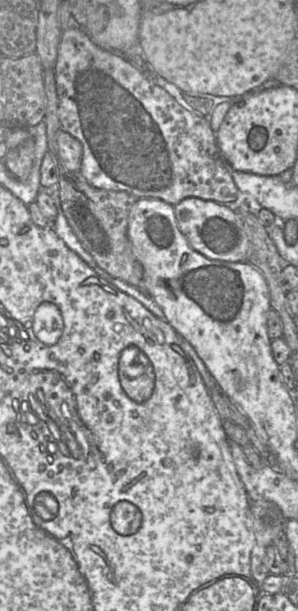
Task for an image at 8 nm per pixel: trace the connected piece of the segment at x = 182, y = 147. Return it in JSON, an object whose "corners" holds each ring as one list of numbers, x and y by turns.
{"corners":[[77,25,62,32,54,66,61,129,82,145,80,174,93,187,123,191,136,198,159,199,172,206,186,198,234,204,239,190,224,161,207,117,179,103,123,55,98,46]]}

